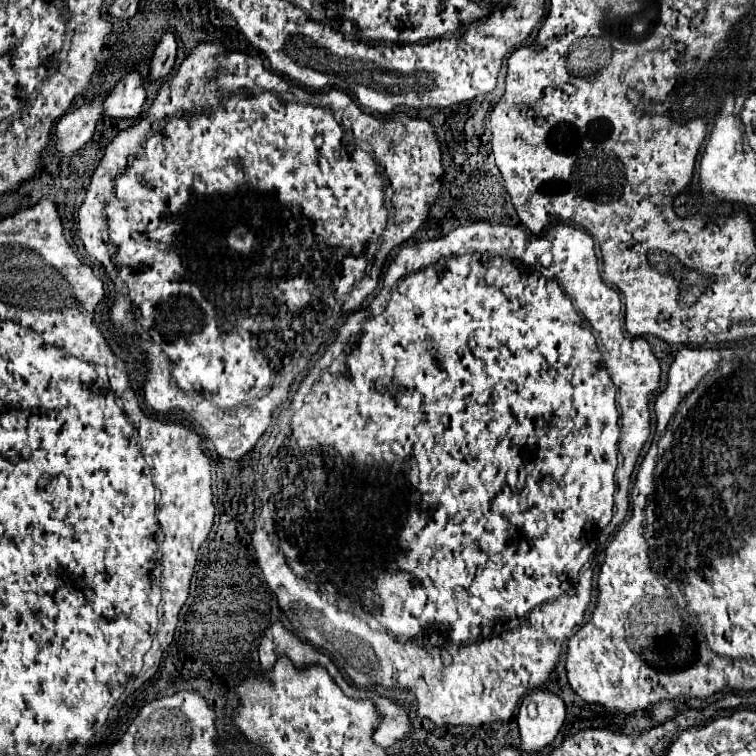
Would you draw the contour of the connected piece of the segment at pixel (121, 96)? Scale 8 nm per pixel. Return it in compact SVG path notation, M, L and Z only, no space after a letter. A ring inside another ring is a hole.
M141 72L125 74L113 92L105 98L105 114L111 118L137 118L145 104L145 86Z

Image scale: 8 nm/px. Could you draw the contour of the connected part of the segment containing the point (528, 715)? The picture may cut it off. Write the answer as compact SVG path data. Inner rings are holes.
M543 688L523 698L517 722L521 732L521 748L527 752L543 750L557 736L565 722L565 702L561 696Z

